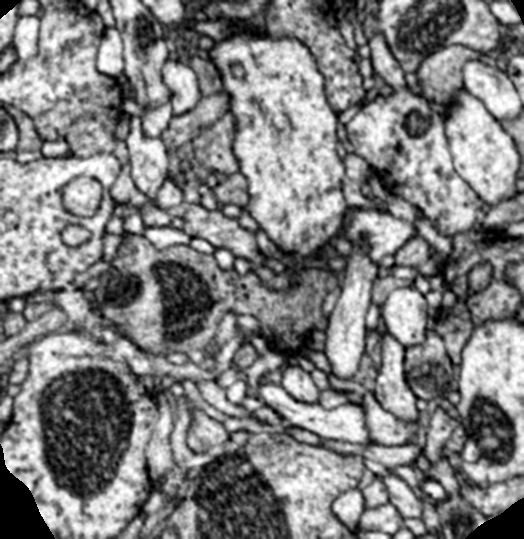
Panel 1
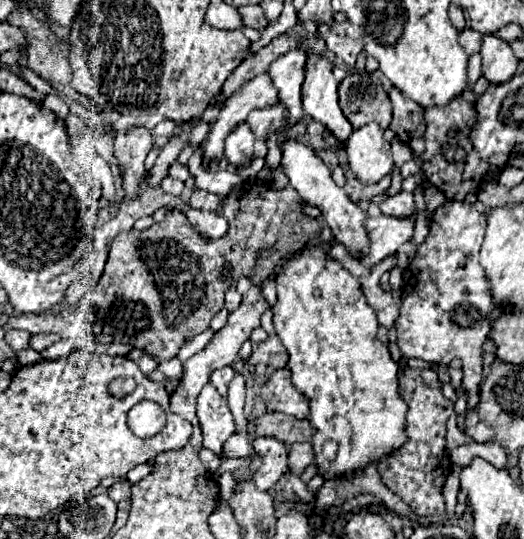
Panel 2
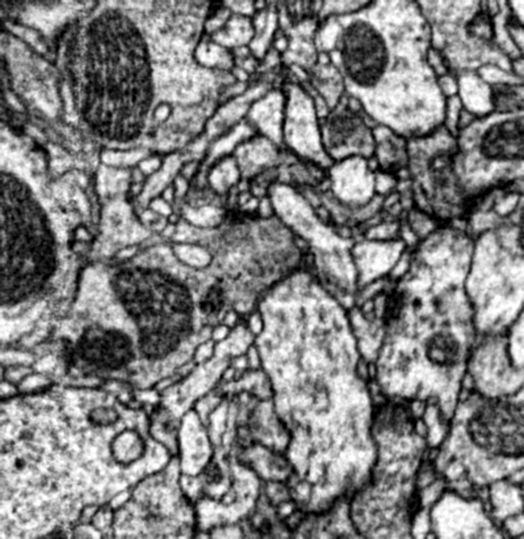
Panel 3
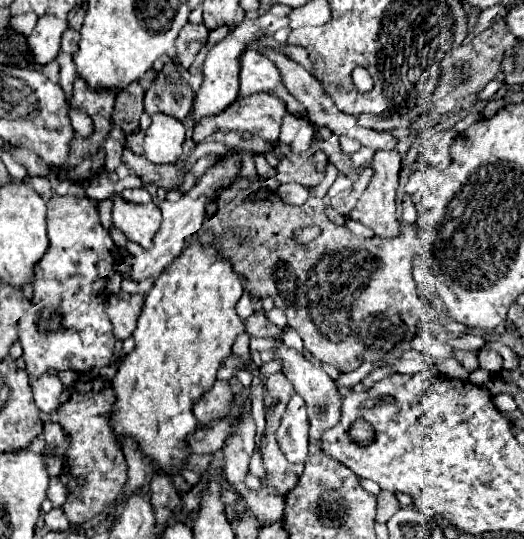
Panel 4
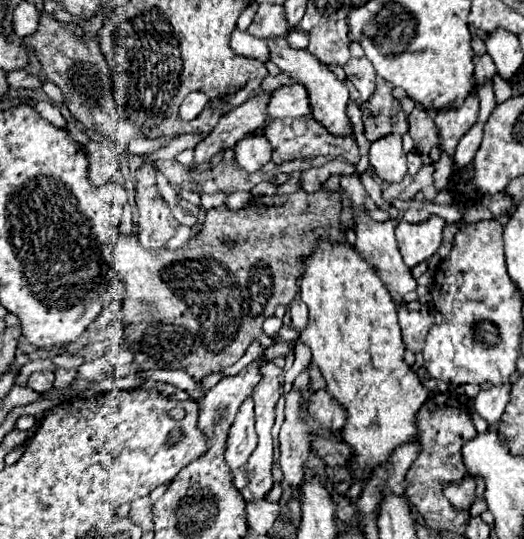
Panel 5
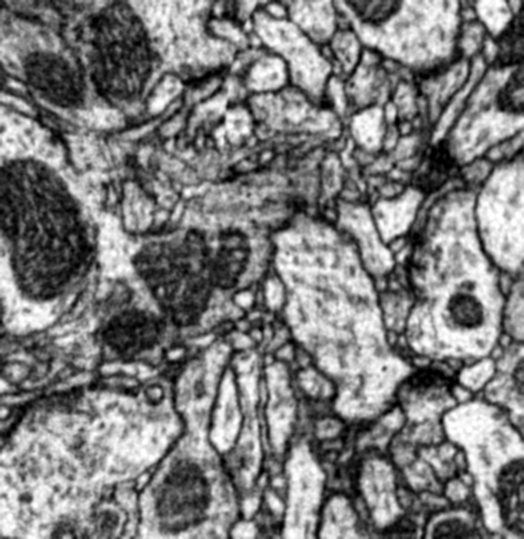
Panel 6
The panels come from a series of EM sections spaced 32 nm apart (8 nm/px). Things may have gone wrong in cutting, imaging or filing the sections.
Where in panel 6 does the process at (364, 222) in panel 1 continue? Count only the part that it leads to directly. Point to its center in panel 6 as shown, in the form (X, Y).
(392, 218)

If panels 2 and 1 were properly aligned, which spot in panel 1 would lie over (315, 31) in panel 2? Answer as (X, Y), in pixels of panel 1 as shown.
(424, 452)

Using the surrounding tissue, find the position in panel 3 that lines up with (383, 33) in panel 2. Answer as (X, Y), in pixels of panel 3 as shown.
(364, 74)

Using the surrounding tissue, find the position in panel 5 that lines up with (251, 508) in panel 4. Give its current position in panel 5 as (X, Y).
(277, 514)

